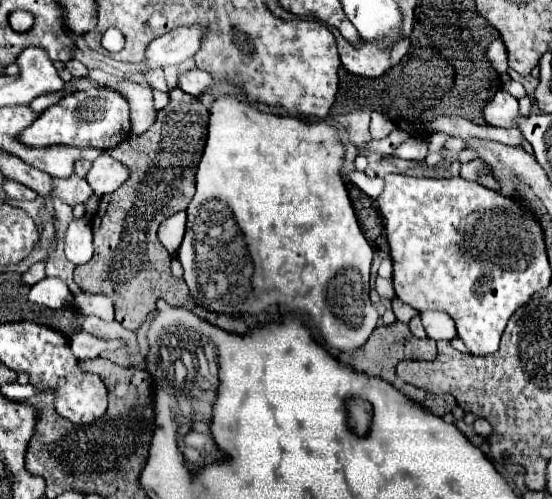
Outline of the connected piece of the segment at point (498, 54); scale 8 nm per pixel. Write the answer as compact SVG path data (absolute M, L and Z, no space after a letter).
M496 39L496 41L494 41L490 47L488 47L486 55L488 55L488 59L490 59L492 67L494 67L498 73L506 73L506 71L508 71L508 61L506 61L506 47L504 47L504 43L502 43L500 39Z

